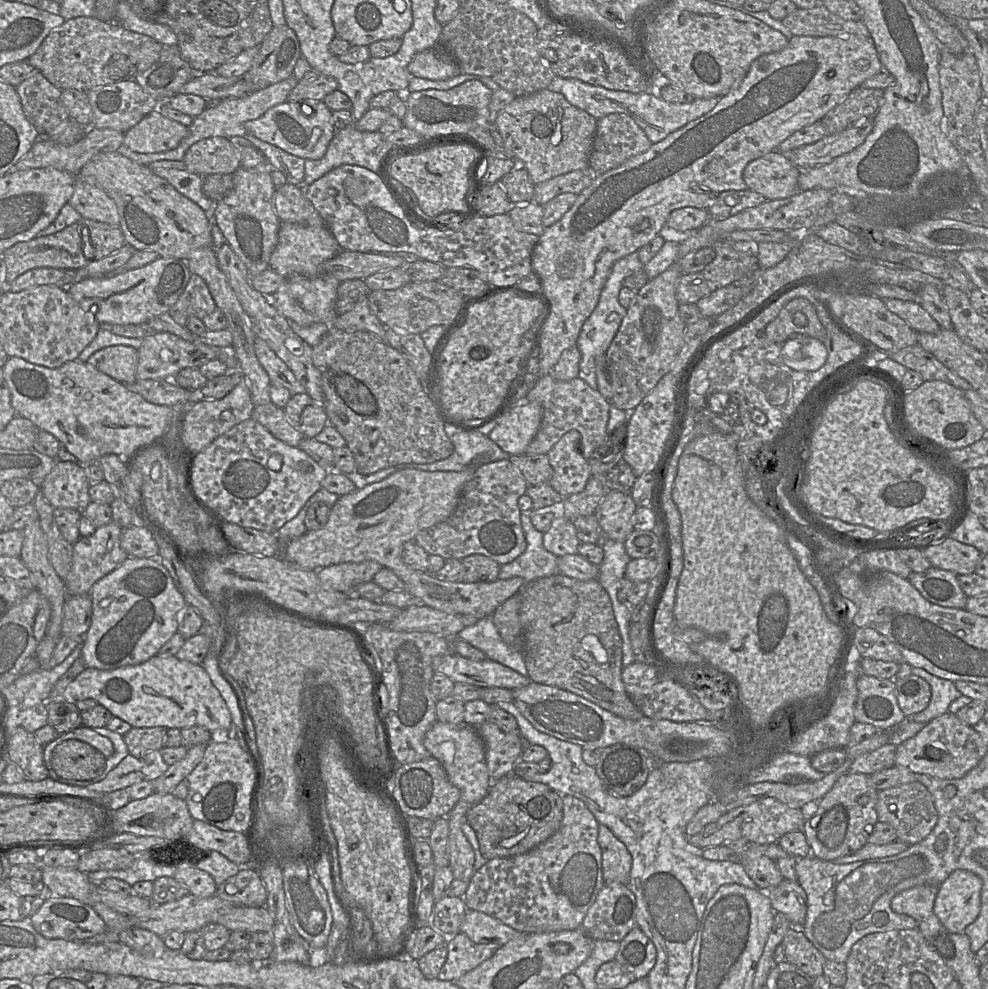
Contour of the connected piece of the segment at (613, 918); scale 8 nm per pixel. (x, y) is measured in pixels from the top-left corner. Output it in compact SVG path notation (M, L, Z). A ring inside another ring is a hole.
M605 883L588 909L581 928L596 940L621 942L636 926L636 899L628 885Z

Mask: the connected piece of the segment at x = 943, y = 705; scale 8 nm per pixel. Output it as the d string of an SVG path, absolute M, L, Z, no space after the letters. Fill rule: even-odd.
M912 667L912 674L923 678L931 687L931 700L923 711L913 714L908 719L927 724L934 718L945 714L950 704L962 694L953 681L939 678L922 668Z

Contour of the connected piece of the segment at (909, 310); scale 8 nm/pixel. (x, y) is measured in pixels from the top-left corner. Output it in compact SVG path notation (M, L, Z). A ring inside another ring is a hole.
M883 299L887 308L905 320L915 331L935 333L940 325L936 320L917 302L900 299Z

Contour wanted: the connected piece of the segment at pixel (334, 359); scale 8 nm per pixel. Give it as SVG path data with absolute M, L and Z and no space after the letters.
M330 329L312 348L312 359L321 374L323 407L328 424L333 425L346 441L355 458L355 473L368 476L379 470L405 463L430 464L448 458L454 445L445 431L430 398L427 385L417 378L405 357L386 340L369 331L347 332Z

